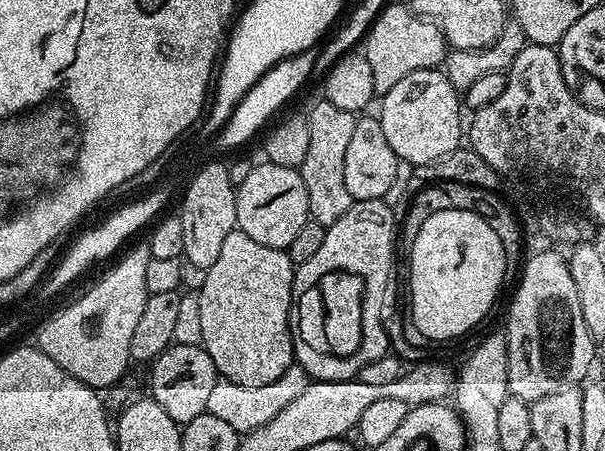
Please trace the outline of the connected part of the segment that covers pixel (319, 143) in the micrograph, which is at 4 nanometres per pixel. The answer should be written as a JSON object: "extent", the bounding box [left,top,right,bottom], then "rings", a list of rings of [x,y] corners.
{"extent":[299,100,357,226],"rings":[[[329,100],[318,102],[306,112],[310,126],[310,146],[306,158],[302,158],[299,174],[306,182],[308,195],[308,215],[311,220],[325,226],[338,222],[346,210],[354,203],[350,190],[346,190],[346,150],[350,147],[350,137],[354,135],[357,113],[338,110]]]}

